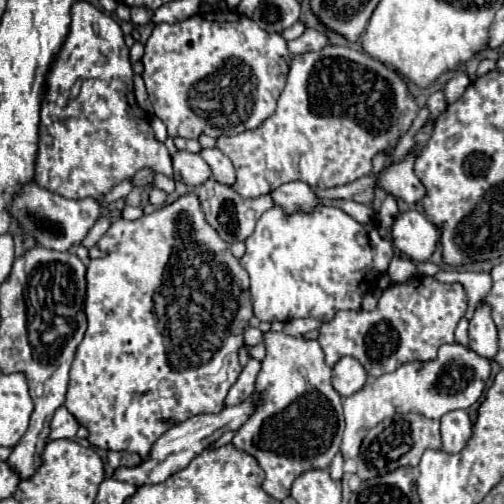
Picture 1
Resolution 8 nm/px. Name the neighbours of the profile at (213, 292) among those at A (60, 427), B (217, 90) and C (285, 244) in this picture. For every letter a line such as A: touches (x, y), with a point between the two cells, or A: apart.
A: touches (72, 414)
B: apart
C: touches (249, 285)

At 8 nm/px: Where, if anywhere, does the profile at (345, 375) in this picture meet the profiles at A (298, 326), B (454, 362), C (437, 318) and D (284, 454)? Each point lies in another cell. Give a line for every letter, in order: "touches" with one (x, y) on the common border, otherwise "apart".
A: apart
B: touches (357, 390)
C: touches (354, 358)
D: touches (333, 386)

